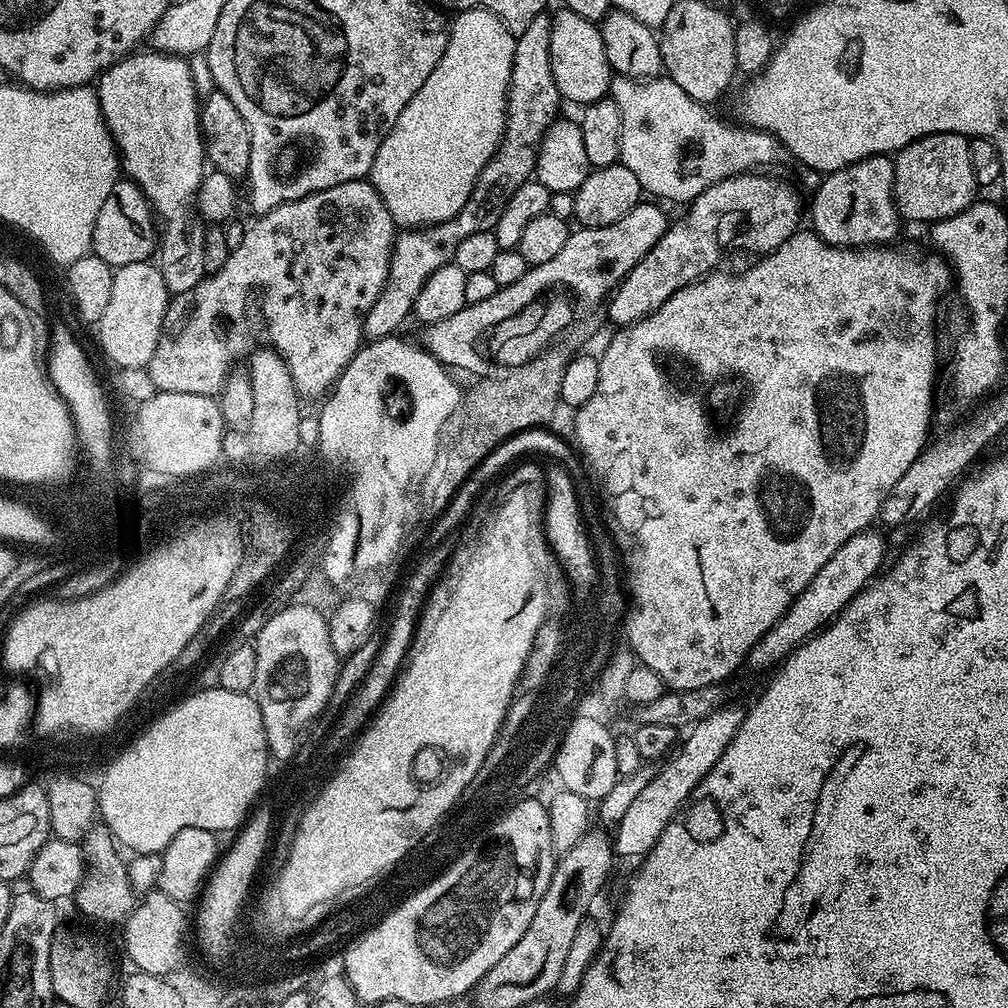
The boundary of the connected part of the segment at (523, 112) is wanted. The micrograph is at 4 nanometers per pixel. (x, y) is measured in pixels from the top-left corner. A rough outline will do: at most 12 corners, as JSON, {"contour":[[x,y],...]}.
{"contour":[[547,15],[516,36],[504,136],[539,145],[562,105]]}

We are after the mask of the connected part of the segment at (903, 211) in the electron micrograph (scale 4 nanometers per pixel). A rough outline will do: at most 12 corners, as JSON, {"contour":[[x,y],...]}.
{"contour":[[939,132],[895,153],[896,210],[945,220],[974,203],[969,137]]}

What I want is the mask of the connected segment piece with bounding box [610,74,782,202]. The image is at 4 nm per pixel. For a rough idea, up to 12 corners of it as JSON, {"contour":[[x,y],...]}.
{"contour":[[666,74],[613,75],[619,163],[691,202],[782,153]]}

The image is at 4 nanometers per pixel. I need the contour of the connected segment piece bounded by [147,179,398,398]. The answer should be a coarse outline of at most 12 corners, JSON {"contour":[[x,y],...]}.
{"contour":[[367,179],[283,201],[156,343],[223,393],[265,341],[301,397],[362,347],[398,225]]}

